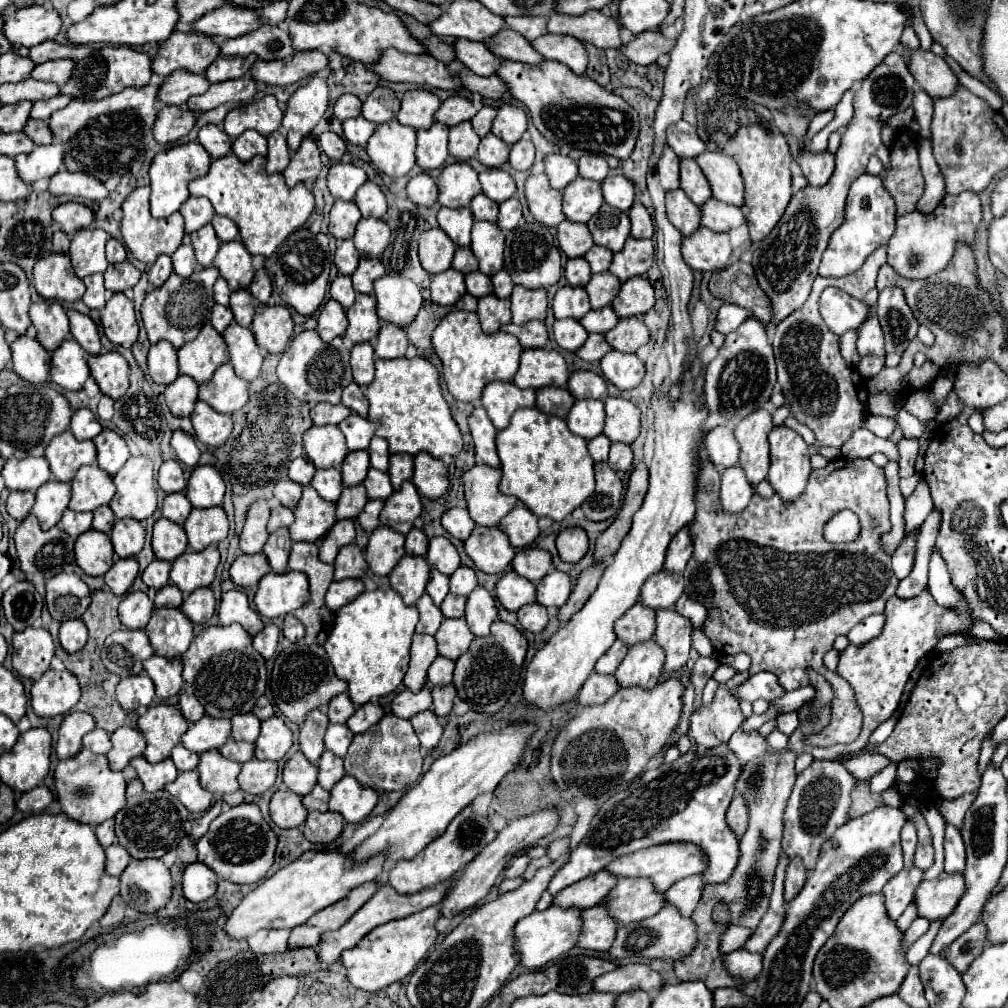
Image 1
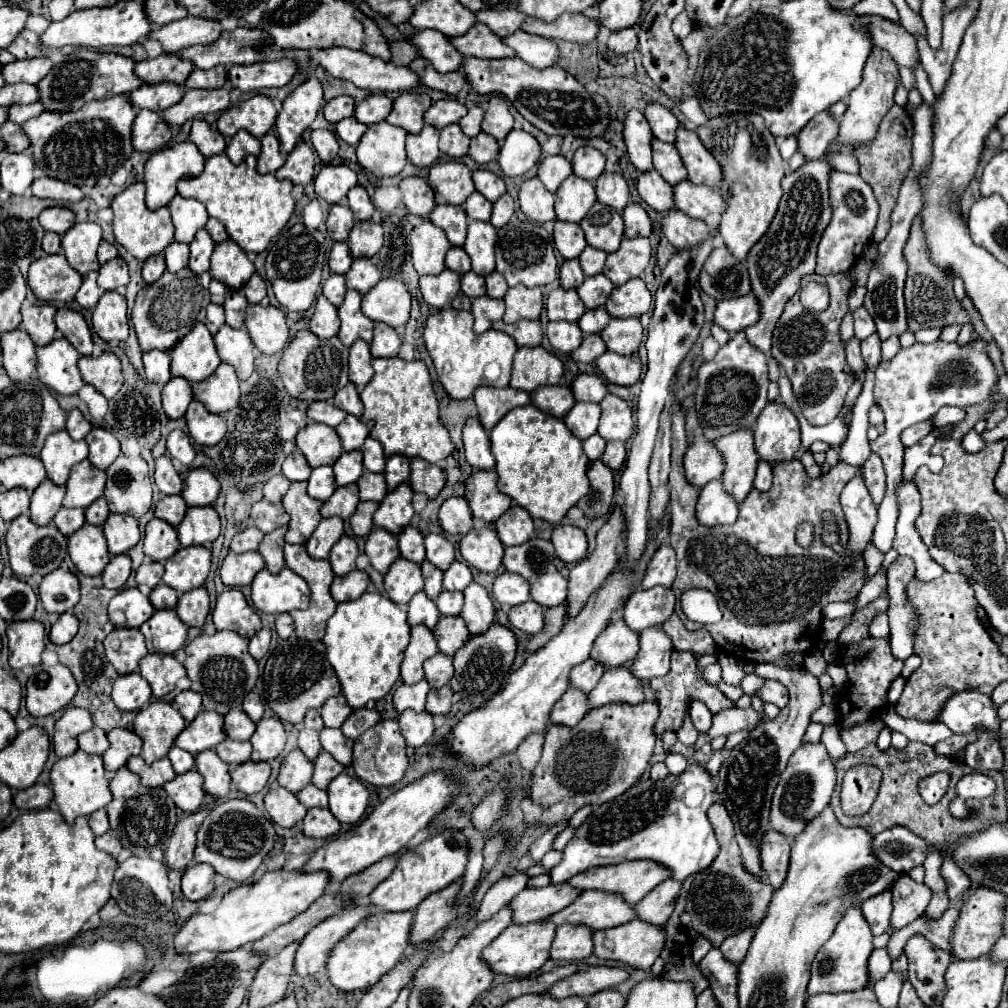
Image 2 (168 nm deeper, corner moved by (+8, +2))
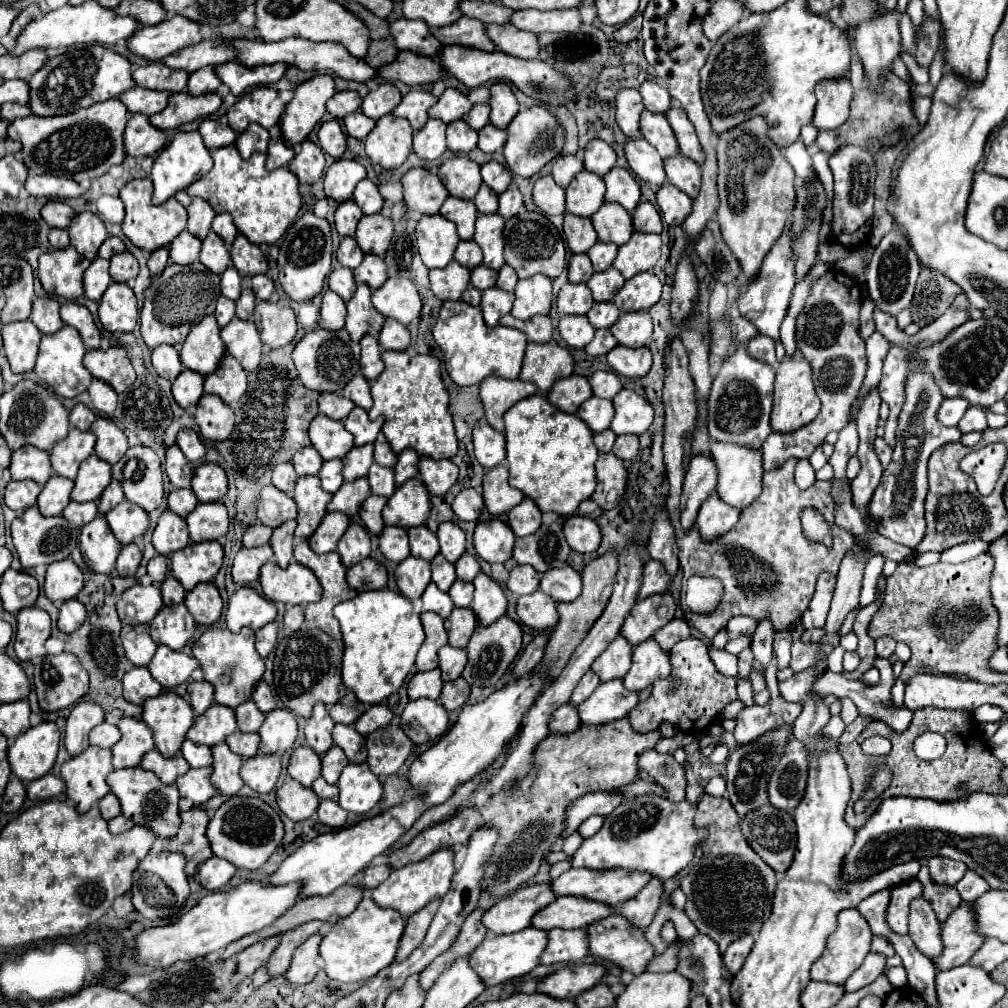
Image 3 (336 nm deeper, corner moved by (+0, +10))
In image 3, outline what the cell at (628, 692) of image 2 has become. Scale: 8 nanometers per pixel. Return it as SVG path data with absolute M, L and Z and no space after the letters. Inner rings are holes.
M602 682L578 710L582 724L604 724L626 716L638 704L638 694L620 686L620 682Z

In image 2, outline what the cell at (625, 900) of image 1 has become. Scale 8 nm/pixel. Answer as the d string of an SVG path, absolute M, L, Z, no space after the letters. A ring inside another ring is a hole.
M598 890L584 892L576 898L576 902L568 904L564 910L552 914L548 922L560 926L560 924L584 924L592 930L612 928L620 926L624 922L630 922L634 918L632 906L626 902L620 902L614 894L600 894Z

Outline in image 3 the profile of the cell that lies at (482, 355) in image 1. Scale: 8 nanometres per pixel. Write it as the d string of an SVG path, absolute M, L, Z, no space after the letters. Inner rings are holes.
M462 300L444 302L438 312L438 320L432 328L432 334L444 354L448 374L458 386L480 384L490 374L498 374L502 378L518 378L520 374L524 348L528 344L526 334L500 324L488 328L482 320L480 308L474 308Z

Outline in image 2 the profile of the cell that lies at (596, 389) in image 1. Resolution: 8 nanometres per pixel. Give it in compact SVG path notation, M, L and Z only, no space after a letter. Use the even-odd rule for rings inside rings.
M580 374L572 382L572 392L580 402L602 402L602 398L608 394L608 388L596 374Z

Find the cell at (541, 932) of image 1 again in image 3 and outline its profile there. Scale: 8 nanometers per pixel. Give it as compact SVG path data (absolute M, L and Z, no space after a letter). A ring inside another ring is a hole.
M528 926L514 934L500 934L500 936L488 936L472 954L470 964L480 974L482 982L488 986L506 984L514 978L526 976L530 970L534 970L540 964L540 956L544 952L544 946L548 946L548 934L546 930L536 930L534 926Z

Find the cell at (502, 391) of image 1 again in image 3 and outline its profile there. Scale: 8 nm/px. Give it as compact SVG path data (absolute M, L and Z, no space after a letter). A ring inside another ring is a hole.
M488 376L480 384L480 398L484 404L486 420L492 428L504 430L504 412L520 402L522 398L528 398L536 394L538 388L532 382L524 380L506 380L500 376Z

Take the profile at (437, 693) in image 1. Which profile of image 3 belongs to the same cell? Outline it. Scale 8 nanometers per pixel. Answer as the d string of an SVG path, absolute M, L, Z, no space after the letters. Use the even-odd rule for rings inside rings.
M458 678L454 682L446 682L442 688L442 694L440 694L440 704L448 712L452 712L452 710L462 708L466 704L468 694L470 694L470 686L466 684L464 678Z

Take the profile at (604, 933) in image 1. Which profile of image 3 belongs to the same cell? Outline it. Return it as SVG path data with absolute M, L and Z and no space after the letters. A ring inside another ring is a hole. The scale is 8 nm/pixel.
M584 928L578 930L548 930L548 946L542 954L542 964L562 964L562 962L578 962L588 956L588 934Z

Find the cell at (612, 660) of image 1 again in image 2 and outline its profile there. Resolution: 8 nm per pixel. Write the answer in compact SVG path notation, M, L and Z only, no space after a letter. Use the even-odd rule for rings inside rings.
M592 658L584 660L580 666L572 668L570 688L576 688L576 690L588 694L598 684L602 674L604 674L604 670L600 670L600 666L596 666L596 662L592 662Z

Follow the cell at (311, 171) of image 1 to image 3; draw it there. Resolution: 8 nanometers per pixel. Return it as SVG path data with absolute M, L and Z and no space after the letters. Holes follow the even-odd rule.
M304 140L300 154L288 162L288 168L298 176L300 184L314 184L324 174L324 150L318 144Z

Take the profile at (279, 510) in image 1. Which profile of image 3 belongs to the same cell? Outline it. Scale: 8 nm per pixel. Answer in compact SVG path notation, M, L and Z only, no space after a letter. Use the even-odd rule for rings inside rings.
M266 486L262 488L260 492L260 498L258 498L258 520L264 524L264 526L270 526L270 528L278 528L280 524L284 524L286 520L292 520L296 518L298 510L296 510L296 502L280 492L278 488L274 486Z

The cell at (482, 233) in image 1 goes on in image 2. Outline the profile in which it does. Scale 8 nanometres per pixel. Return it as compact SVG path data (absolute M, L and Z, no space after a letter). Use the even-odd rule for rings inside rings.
M472 220L468 224L468 238L464 244L466 254L472 260L472 270L480 276L488 276L494 272L494 246L496 246L496 230L490 222Z

